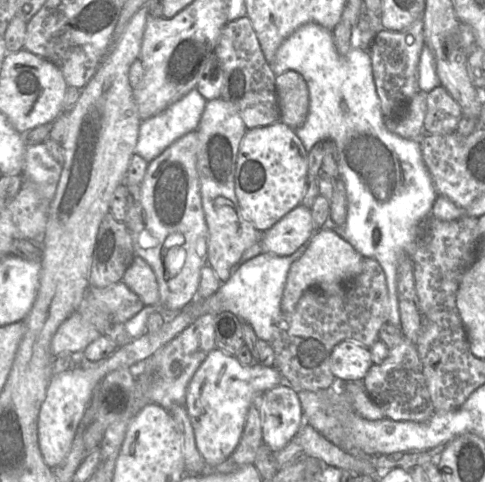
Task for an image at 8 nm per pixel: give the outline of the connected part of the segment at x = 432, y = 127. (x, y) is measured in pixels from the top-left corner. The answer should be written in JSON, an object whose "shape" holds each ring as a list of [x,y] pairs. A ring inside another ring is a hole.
{"shape":[[[442,86],[427,93],[424,131],[427,134],[446,135],[457,130],[462,117],[459,104]]]}

